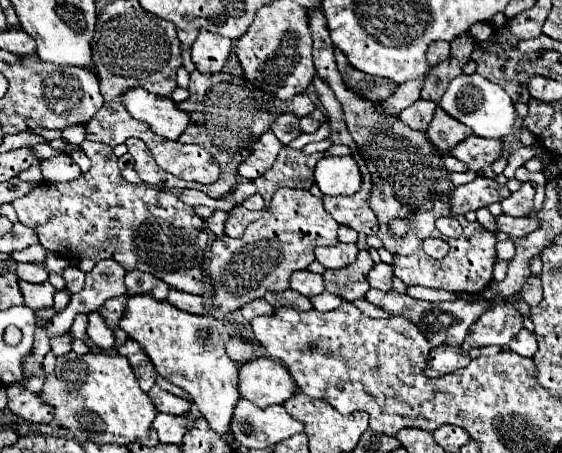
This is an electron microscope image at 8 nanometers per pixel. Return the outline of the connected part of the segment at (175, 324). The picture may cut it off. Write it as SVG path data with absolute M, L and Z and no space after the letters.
M150 293L132 295L126 303L126 313L120 319L120 329L130 339L142 345L142 351L154 363L154 369L166 381L182 387L194 397L200 413L220 437L230 431L232 409L240 399L238 367L226 355L224 345L230 339L228 327L210 315L192 315L176 309L168 301L160 303Z

